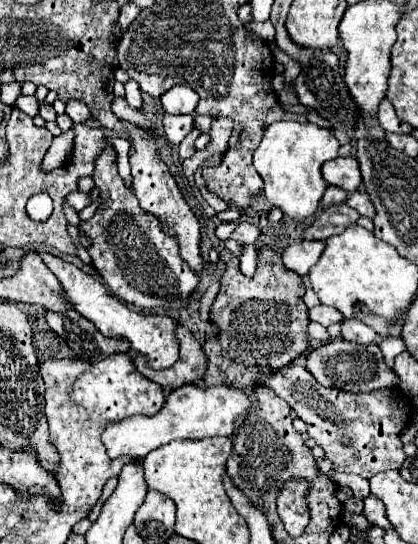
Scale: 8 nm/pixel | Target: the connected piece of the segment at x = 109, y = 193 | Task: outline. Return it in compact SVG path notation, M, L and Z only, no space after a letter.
M113 149L97 157L93 181L101 191L101 207L91 221L81 223L81 229L93 241L89 255L111 293L143 311L187 305L185 299L199 289L199 277L179 257L177 239L165 235L161 231L161 221L145 213L133 191L125 187L123 179L117 175L117 155Z

